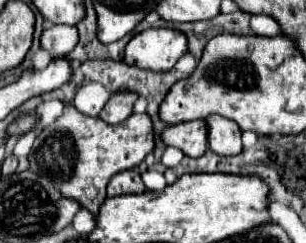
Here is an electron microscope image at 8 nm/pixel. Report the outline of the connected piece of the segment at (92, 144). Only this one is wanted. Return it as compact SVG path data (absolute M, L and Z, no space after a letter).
M66 105L64 115L44 127L36 137L30 153L30 169L48 177L64 197L78 201L84 209L96 215L106 199L106 185L110 177L140 165L152 149L154 133L152 121L146 113L134 113L120 125L106 125L102 119L82 115L72 105Z

